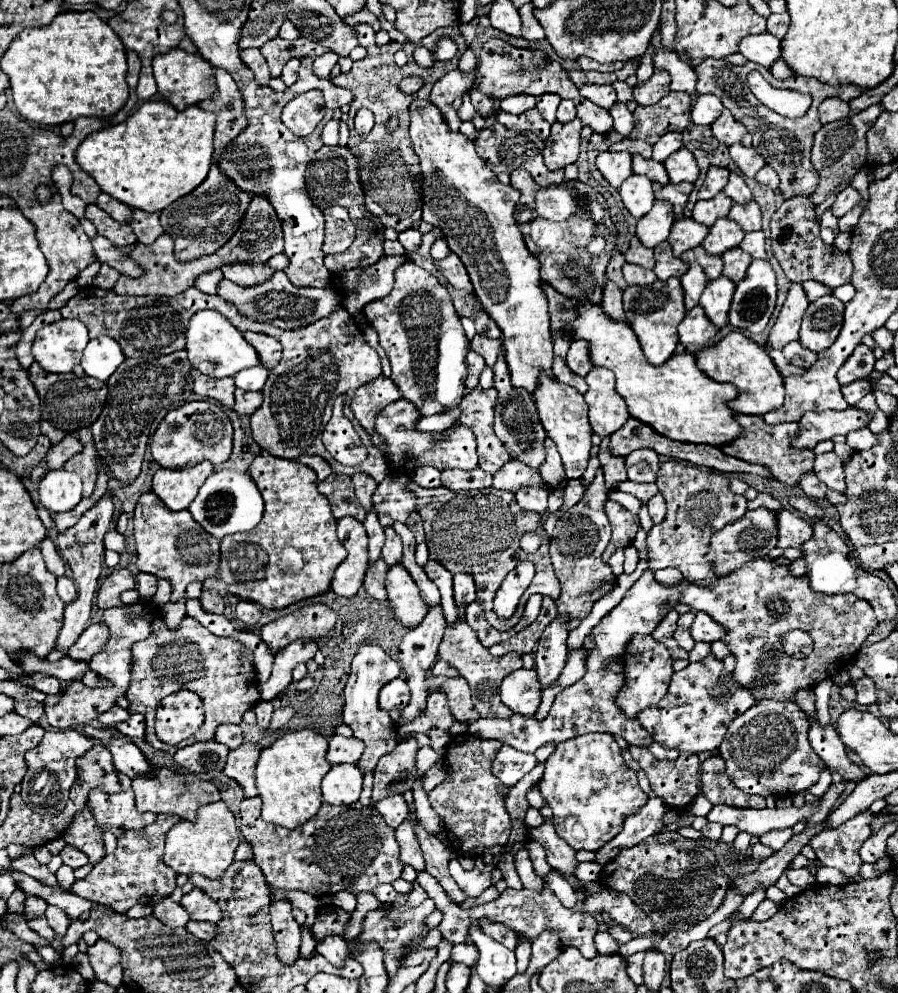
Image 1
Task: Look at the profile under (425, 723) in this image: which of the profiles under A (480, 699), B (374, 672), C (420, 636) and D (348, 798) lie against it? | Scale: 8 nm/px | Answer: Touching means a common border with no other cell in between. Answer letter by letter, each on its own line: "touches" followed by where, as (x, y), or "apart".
A: apart
B: touches (396, 733)
C: touches (421, 713)
D: apart

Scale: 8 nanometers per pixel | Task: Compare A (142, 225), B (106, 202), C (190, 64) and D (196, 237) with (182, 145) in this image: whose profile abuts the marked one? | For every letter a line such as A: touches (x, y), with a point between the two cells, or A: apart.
A: touches (145, 211)
B: touches (117, 199)
C: touches (176, 108)
D: touches (188, 192)

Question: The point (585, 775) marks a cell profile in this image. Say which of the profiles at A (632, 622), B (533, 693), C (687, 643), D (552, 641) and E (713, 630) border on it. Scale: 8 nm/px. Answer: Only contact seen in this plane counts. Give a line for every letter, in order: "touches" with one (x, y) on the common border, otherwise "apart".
A: touches (586, 733)
B: apart
C: apart
D: apart
E: apart

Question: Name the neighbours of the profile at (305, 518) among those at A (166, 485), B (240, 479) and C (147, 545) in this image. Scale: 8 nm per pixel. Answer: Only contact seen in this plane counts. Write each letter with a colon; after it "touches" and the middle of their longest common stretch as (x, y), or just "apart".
A: apart
B: touches (263, 511)
C: touches (218, 563)

